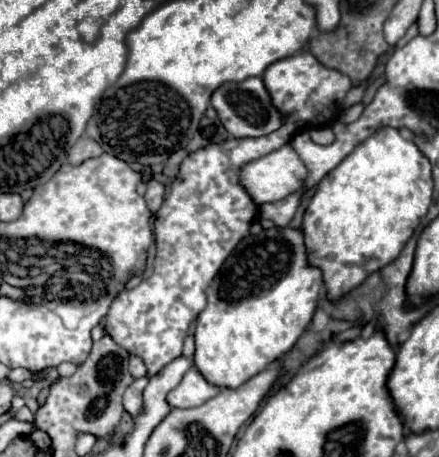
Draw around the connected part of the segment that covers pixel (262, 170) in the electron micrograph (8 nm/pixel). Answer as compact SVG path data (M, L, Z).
M289 143L257 161L247 163L241 171L241 185L247 189L247 193L253 197L257 205L277 203L287 195L297 193L299 189L305 187L305 179L307 179L307 167L303 167L303 161L299 159L299 155L295 155L295 149Z

